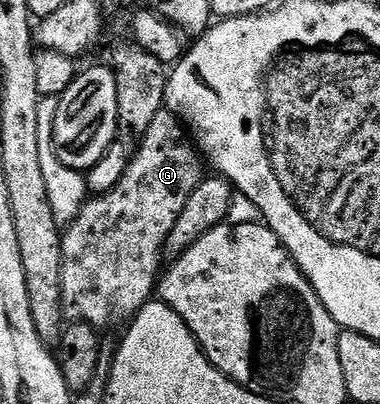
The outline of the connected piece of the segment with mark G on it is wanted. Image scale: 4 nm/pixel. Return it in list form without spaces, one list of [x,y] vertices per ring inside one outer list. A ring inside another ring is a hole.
[[[162,110],[154,114],[146,134],[139,137],[137,144],[140,145],[131,153],[128,168],[118,186],[103,195],[96,194],[85,200],[78,218],[66,225],[60,237],[60,290],[64,315],[69,321],[89,324],[97,330],[103,330],[107,324],[116,324],[119,320],[131,321],[140,307],[153,299],[162,276],[160,260],[165,257],[166,238],[170,230],[174,230],[174,222],[178,222],[178,214],[182,214],[186,198],[194,194],[206,176],[202,157],[188,129],[173,112]]]

